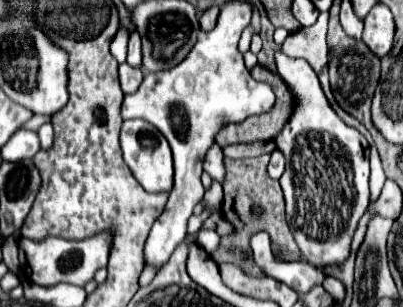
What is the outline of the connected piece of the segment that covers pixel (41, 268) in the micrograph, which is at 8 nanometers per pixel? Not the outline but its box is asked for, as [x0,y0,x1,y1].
[19,233,111,287]

